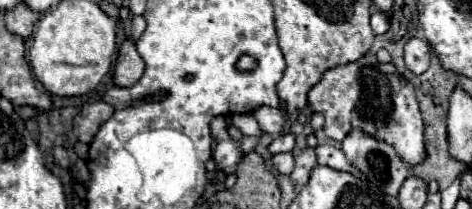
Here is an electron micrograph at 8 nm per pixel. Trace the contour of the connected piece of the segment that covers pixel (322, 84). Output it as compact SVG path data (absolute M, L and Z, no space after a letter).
M372 53L326 71L324 77L308 91L308 105L314 113L324 115L324 133L334 141L342 141L348 131L360 129L366 135L392 145L400 159L410 167L420 165L426 159L424 123L414 87L392 63L380 63Z

